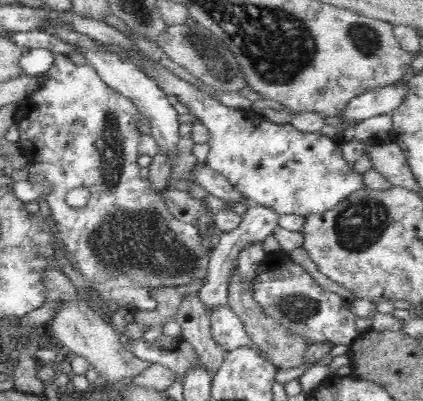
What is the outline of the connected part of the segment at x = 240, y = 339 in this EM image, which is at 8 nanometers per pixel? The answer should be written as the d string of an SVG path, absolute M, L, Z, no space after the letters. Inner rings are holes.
M219 301L208 307L208 335L220 351L231 351L239 345L252 345L241 317L229 301Z

